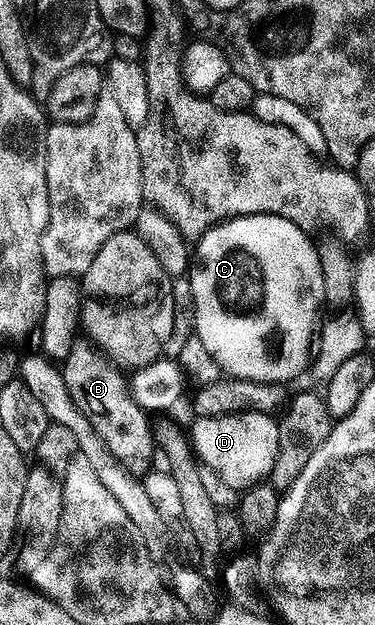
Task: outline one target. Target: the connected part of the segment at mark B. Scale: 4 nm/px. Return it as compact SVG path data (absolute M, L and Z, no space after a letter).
M83 338L76 339L69 354L61 361L61 371L73 402L77 402L77 410L81 410L85 418L93 422L93 430L101 434L113 458L117 458L117 462L121 462L129 474L140 478L146 476L151 471L157 447L155 433L152 421L147 421L148 413L130 397L124 373L94 344Z

